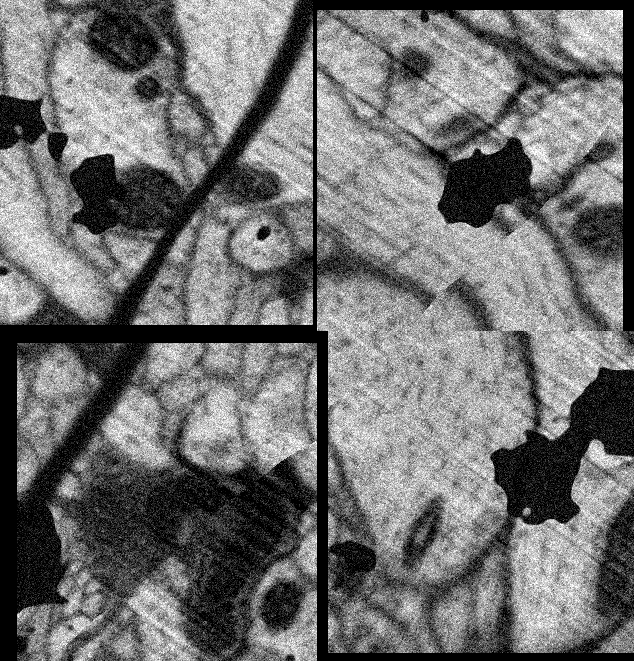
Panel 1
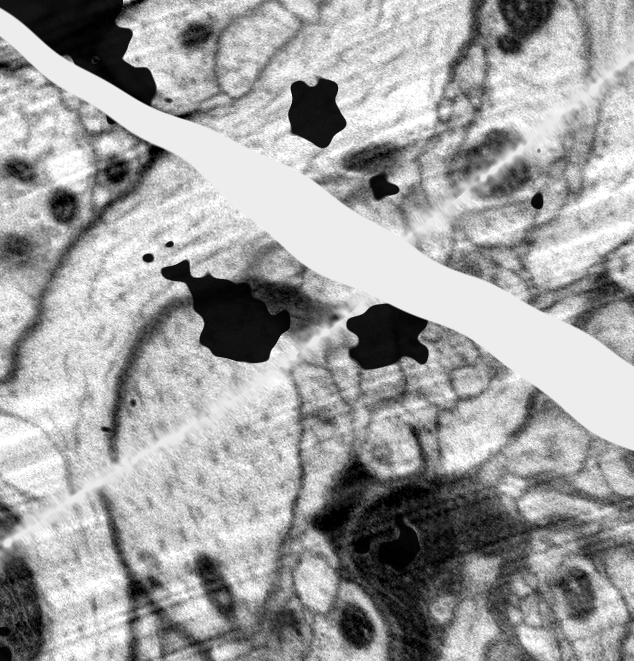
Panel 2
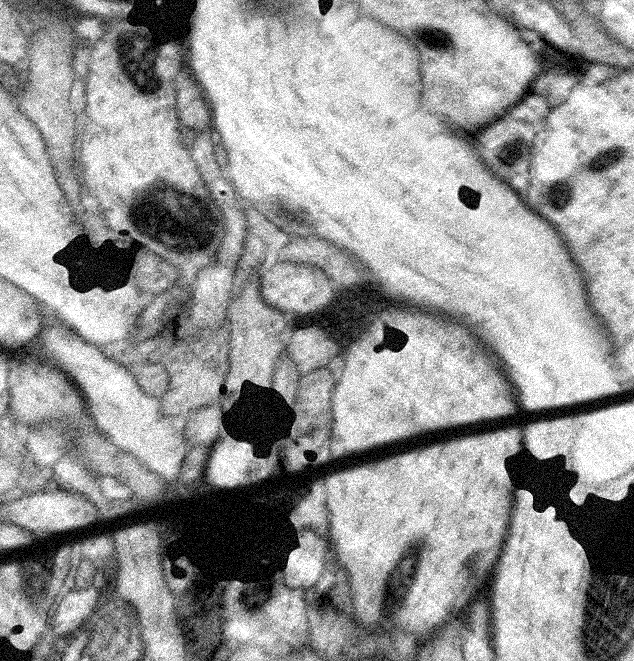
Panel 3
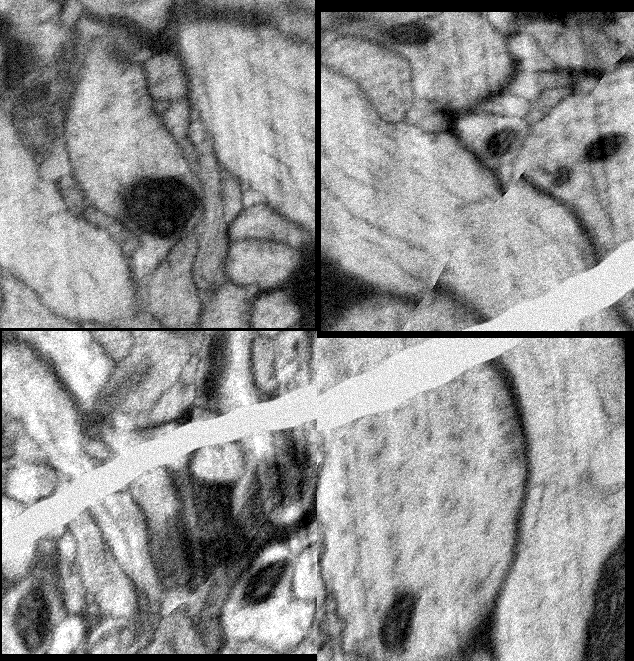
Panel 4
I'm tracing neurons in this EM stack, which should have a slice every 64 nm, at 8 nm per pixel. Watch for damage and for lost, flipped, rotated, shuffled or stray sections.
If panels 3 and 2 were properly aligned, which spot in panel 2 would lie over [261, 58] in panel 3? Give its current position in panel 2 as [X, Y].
[401, 16]

